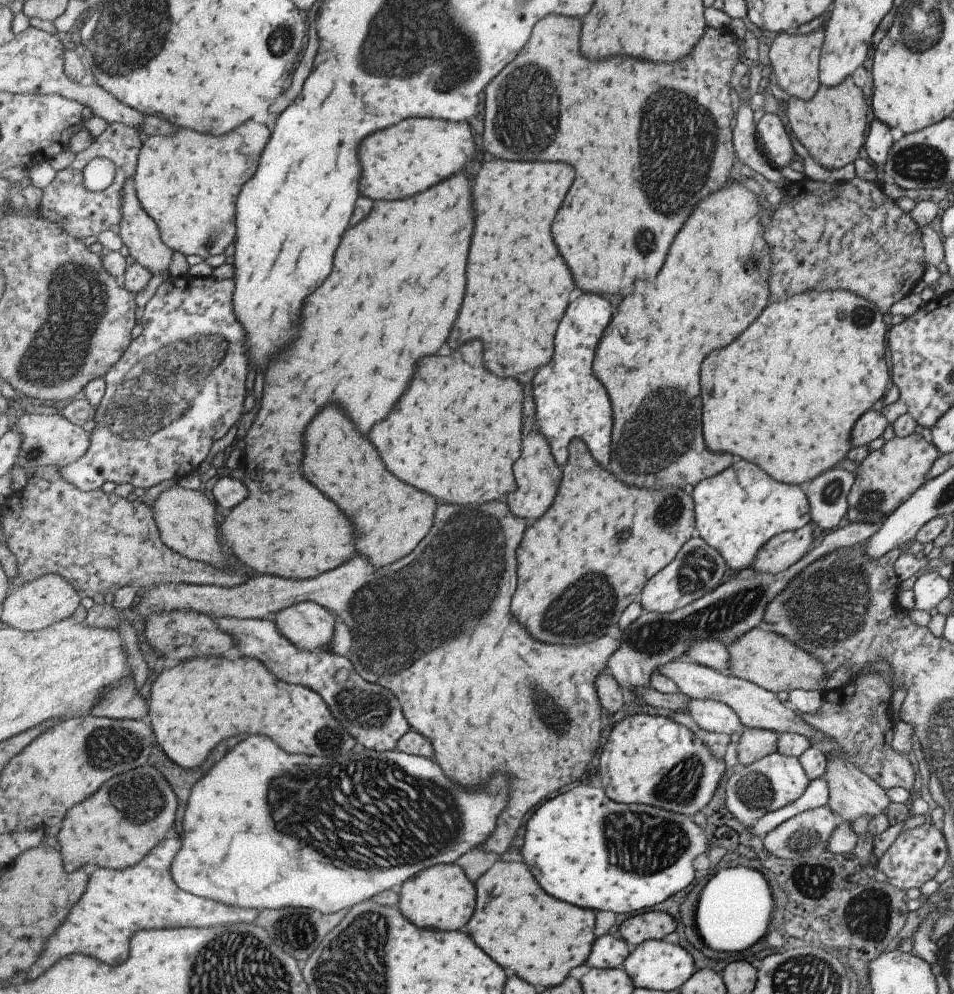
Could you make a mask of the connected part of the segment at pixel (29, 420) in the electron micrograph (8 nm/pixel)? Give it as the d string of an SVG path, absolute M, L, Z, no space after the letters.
M23 414L12 424L23 438L23 446L17 458L17 465L25 468L28 473L35 472L43 466L63 467L73 464L85 457L91 446L91 433L83 426L76 426L62 414Z

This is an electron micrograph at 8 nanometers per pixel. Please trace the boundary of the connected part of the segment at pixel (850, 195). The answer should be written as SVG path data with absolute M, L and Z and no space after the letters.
M854 177L847 183L827 183L827 182L815 182L809 178L804 178L802 181L789 184L783 189L781 198L778 204L773 207L772 214L769 215L769 224L763 226L763 238L765 242L769 244L769 254L771 254L771 278L767 282L771 294L769 294L769 300L785 300L789 296L795 296L799 294L801 290L849 290L849 292L855 292L859 298L865 298L865 300L873 302L874 306L877 306L881 310L881 314L889 312L892 304L907 296L910 293L910 289L915 286L915 283L921 279L924 273L924 260L921 243L921 230L917 227L917 224L913 221L913 218L909 216L908 210L901 210L897 204L890 198L887 198L883 194L883 190L880 184L876 182L869 182L869 180L863 180L863 178Z

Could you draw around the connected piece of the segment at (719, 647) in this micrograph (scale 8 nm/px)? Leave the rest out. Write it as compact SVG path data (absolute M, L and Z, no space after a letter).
M695 640L685 650L684 659L729 675L729 652L725 650L725 645L717 640Z

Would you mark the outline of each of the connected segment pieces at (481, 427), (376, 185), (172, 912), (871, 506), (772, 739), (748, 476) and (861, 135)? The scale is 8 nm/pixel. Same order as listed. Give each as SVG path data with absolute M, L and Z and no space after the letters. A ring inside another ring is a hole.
M481 340L467 342L451 354L423 358L407 394L395 406L393 414L371 430L369 438L377 442L377 448L385 454L385 462L389 462L393 474L401 474L405 482L413 482L413 486L441 500L445 496L447 500L467 506L503 498L517 490L513 464L519 460L523 448L523 386L515 378L499 378L485 368ZM443 458L445 464L453 464L455 460L455 476L445 478Z
M411 118L365 138L359 146L359 154L363 162L361 194L373 200L397 200L415 196L455 172L461 172L475 156L475 138L467 122L455 124L445 120Z
M167 838L165 842L157 844L153 852L149 852L139 864L113 870L113 868L99 868L91 870L89 892L73 906L69 918L55 932L47 944L45 954L33 964L28 978L39 978L47 968L51 968L57 960L69 954L89 954L109 962L111 966L121 964L129 958L129 938L139 930L153 930L153 928L169 928L169 926L225 926L231 922L255 922L261 914L259 910L227 906L217 900L199 898L191 892L181 890L173 876L171 864L175 862L177 852L181 850L179 838Z
M915 433L887 440L879 450L869 452L855 470L855 482L847 494L847 522L879 522L893 513L917 488L926 483L927 470L938 458L938 451Z
M744 729L735 748L737 764L749 766L776 752L777 734L764 729Z
M745 460L733 462L723 472L701 480L693 487L695 535L717 550L728 576L744 572L769 538L802 528L810 522L805 489L771 480L765 472Z
M850 77L833 88L820 85L815 96L807 102L789 97L786 107L793 134L813 161L823 169L839 169L858 158L868 129L867 106L860 88L853 84Z

